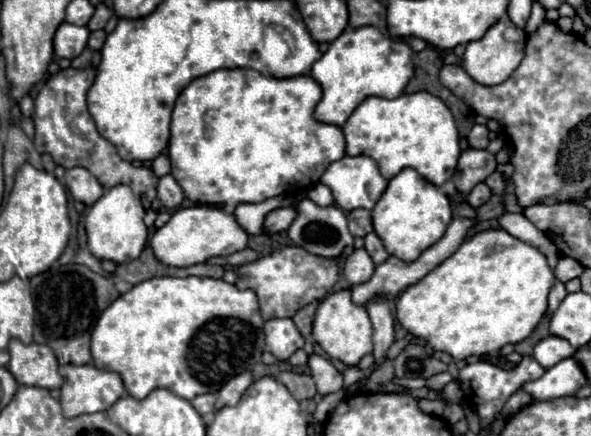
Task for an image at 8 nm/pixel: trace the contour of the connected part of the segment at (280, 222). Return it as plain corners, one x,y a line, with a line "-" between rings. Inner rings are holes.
292,206
272,210
272,212
266,216
266,220
264,220
264,230
266,230
268,234
288,230
288,226
292,224
294,218
296,218
296,208
292,208

